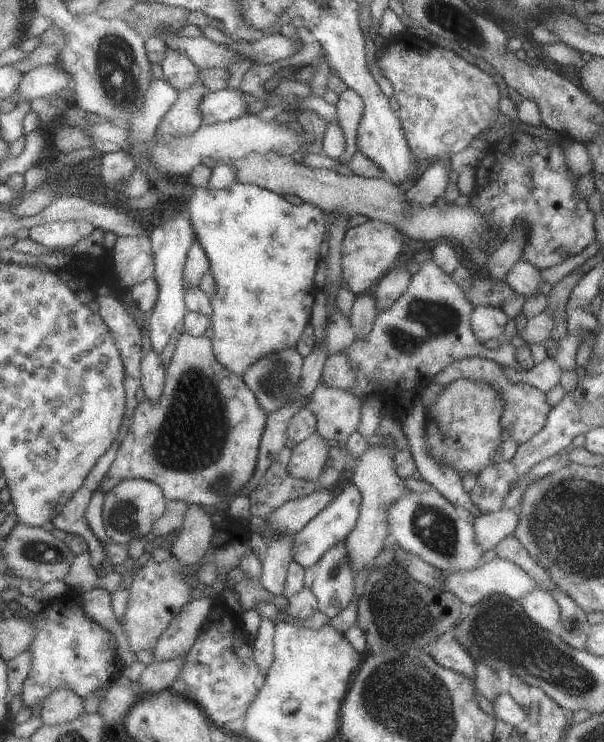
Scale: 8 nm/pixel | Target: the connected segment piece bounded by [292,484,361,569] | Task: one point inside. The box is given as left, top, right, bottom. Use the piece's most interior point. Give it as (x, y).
(333, 523)

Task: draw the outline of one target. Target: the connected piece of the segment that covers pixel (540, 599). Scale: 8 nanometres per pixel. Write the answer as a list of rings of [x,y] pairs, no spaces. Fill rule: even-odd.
[[[544,589],[525,594],[519,603],[526,616],[542,630],[554,632],[560,622],[561,610],[554,597]]]

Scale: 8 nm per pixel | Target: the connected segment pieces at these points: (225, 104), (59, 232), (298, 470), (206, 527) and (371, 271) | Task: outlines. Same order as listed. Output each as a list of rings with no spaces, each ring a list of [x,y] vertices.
[[[240,89],[209,91],[199,104],[202,122],[209,125],[239,117],[244,113],[248,114],[246,107],[250,100]]]
[[[54,221],[31,227],[29,238],[52,252],[65,253],[64,250],[72,248],[82,238],[89,236],[94,229],[88,221]]]
[[[318,433],[310,434],[293,448],[287,464],[287,473],[295,479],[318,480],[324,469],[331,462],[328,455],[330,447]]]
[[[200,505],[186,511],[176,542],[170,547],[171,556],[182,565],[198,565],[211,548],[215,528],[209,515]]]
[[[368,219],[363,224],[348,228],[341,242],[342,280],[355,295],[370,290],[396,262],[396,257],[406,246],[406,239],[394,225],[378,219]]]

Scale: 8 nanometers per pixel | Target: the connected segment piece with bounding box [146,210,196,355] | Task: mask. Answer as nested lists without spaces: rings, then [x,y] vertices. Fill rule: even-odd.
[[[184,210],[176,212],[172,217],[163,221],[162,227],[154,228],[149,239],[151,240],[152,256],[154,256],[155,262],[153,276],[158,283],[158,298],[156,304],[151,308],[152,314],[146,323],[147,330],[150,331],[152,348],[160,355],[168,344],[172,332],[180,324],[187,311],[183,299],[185,295],[183,268],[188,249],[196,241],[190,215]]]

